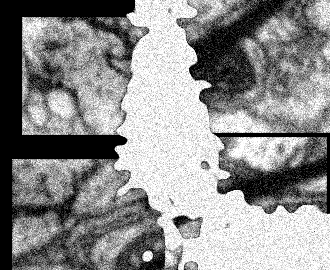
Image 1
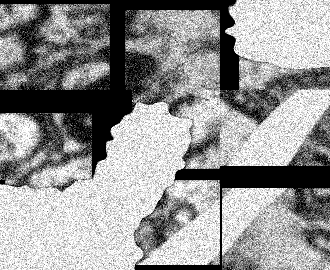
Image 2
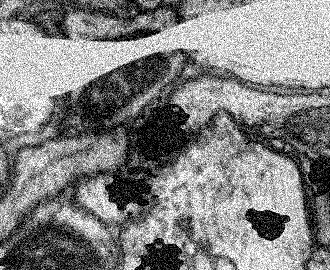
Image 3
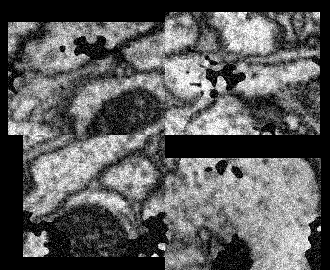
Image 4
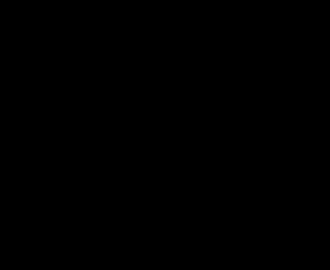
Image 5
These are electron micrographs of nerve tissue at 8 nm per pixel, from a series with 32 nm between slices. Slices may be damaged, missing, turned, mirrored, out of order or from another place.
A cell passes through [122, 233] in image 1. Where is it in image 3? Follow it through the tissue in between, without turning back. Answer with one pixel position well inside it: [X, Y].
[109, 81]

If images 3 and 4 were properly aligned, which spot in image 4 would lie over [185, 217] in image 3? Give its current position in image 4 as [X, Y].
[196, 200]

